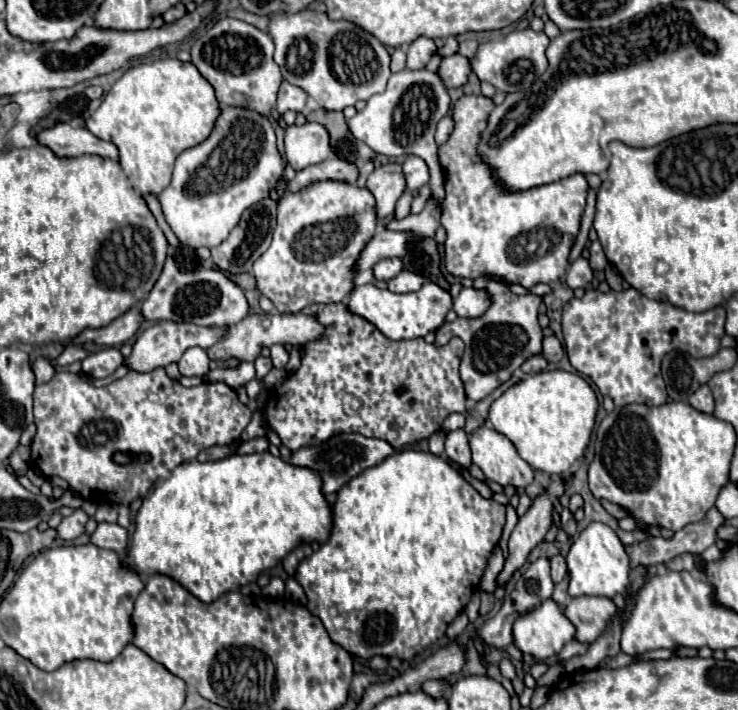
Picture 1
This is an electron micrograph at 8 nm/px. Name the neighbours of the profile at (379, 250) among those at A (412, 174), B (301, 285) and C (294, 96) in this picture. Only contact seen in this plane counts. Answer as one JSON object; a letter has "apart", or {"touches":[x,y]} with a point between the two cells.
{"A":"apart","B":{"touches":[361,251]},"C":"apart"}

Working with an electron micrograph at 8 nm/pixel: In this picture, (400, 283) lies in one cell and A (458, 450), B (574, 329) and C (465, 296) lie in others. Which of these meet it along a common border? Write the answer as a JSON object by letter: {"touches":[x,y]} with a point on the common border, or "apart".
{"A":"apart","B":"apart","C":"apart"}

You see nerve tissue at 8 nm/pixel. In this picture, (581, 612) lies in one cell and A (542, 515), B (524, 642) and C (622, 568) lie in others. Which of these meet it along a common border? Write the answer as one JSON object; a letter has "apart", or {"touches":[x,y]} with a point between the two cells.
{"A":"apart","B":{"touches":[569,622]},"C":{"touches":[593,595]}}

